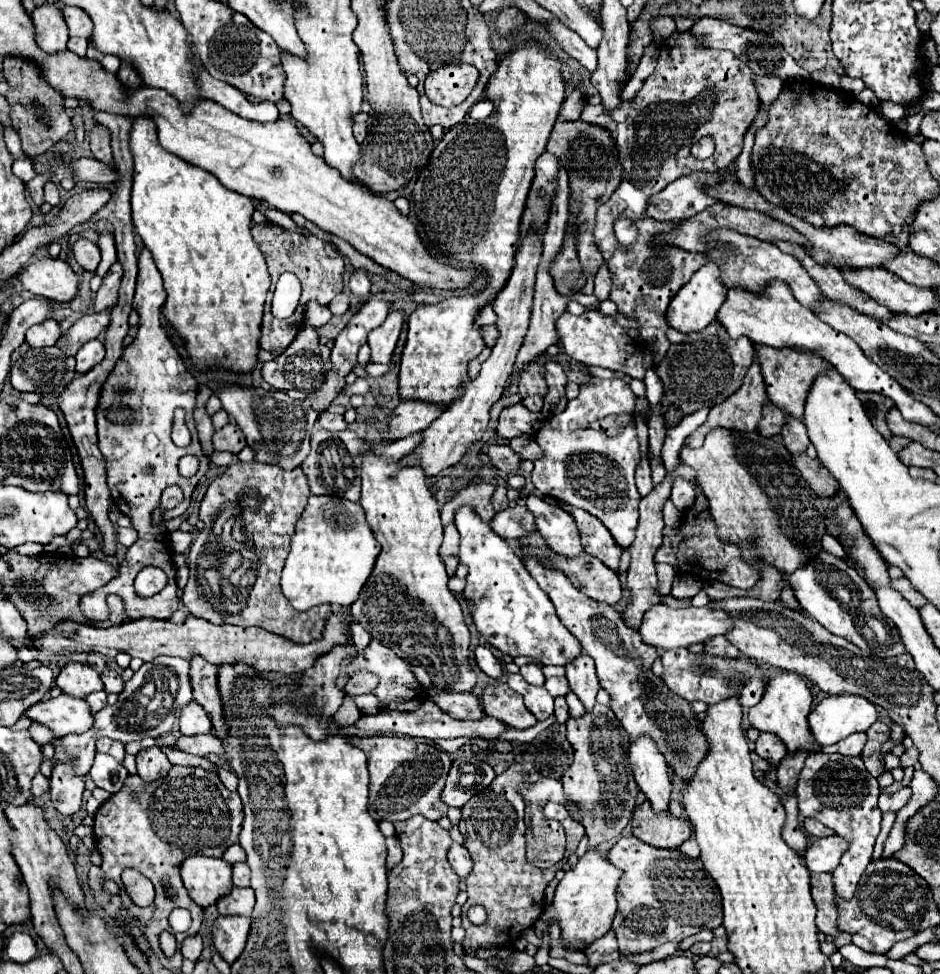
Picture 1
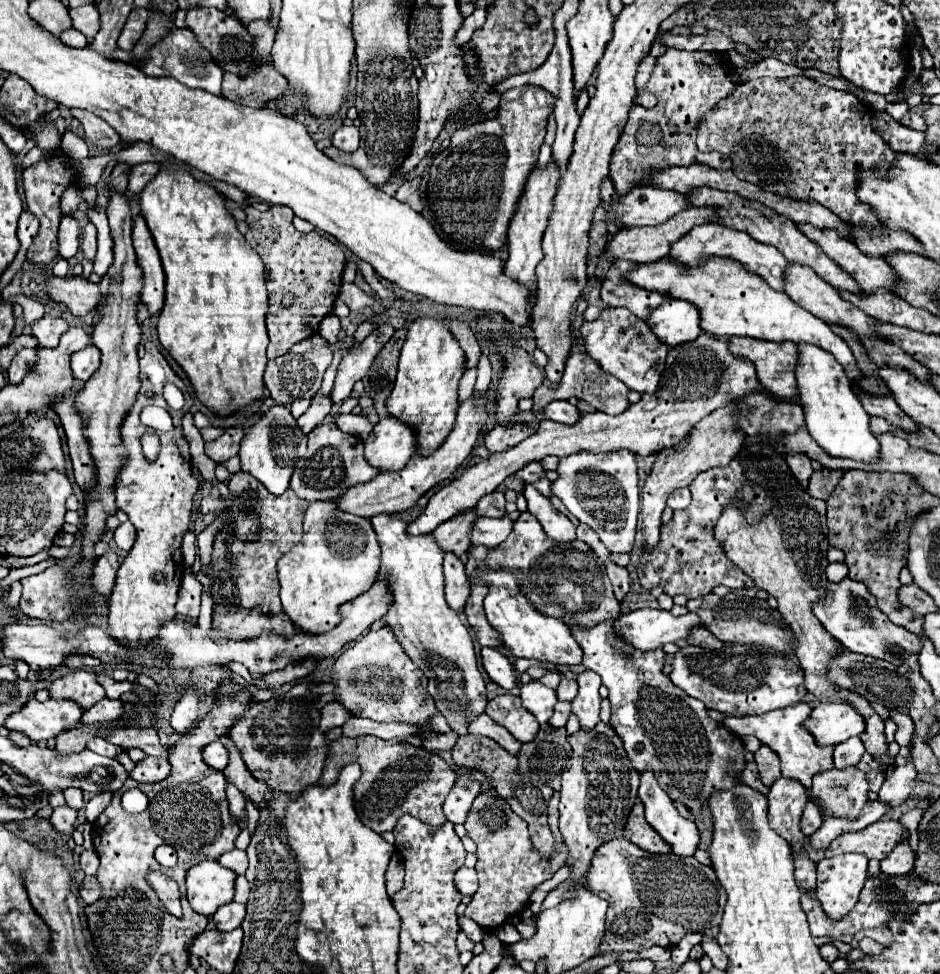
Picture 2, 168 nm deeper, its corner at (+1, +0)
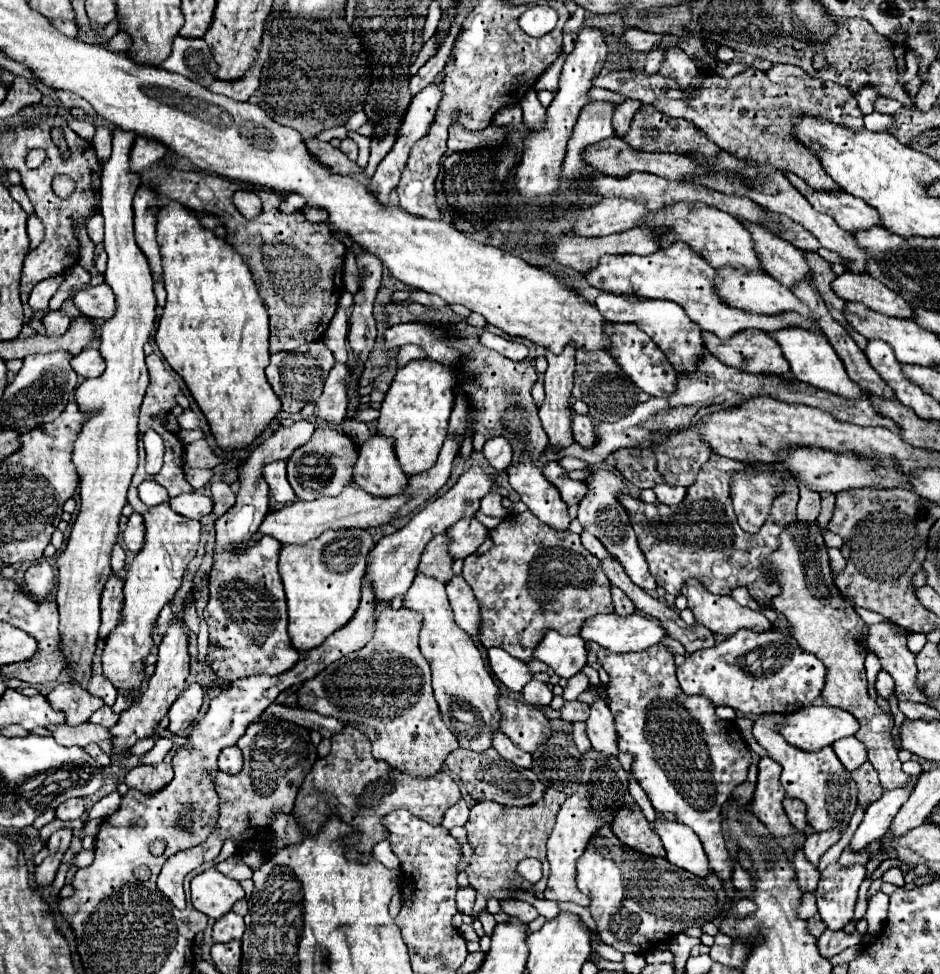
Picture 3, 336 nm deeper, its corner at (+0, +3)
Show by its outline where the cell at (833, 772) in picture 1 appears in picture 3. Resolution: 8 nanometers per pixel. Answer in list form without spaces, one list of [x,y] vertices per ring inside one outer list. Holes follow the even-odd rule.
[[[832,864],[822,872],[816,890],[816,904],[820,920],[828,930],[842,930],[854,918],[856,896],[864,878],[864,866],[842,868]]]

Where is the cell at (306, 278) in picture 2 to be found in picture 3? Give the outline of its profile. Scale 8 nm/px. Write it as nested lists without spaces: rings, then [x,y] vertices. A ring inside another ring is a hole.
[[[156,162],[144,170],[142,182],[150,182],[154,190],[168,200],[176,200],[194,212],[214,214],[222,220],[222,226],[228,230],[226,242],[248,264],[260,298],[268,308],[272,354],[294,352],[298,346],[320,340],[326,334],[344,292],[342,264],[346,254],[346,246],[330,234],[328,224],[312,224],[300,210],[292,214],[280,212],[278,206],[284,202],[284,196],[270,192],[268,188],[232,182],[220,176],[210,176],[208,172],[180,172],[164,162]],[[236,190],[252,190],[260,196],[262,212],[256,218],[246,220],[236,210],[232,202]]]

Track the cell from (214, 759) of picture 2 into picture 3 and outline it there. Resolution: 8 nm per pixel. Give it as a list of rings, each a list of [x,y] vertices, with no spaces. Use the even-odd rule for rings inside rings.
[[[228,746],[218,756],[218,768],[228,774],[236,774],[242,768],[242,752],[238,746]]]

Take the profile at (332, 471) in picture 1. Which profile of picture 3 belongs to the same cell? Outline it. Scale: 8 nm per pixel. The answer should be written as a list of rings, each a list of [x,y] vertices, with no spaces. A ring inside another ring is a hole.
[[[330,426],[316,428],[308,444],[296,448],[296,452],[292,452],[292,456],[288,458],[286,462],[288,482],[300,500],[316,500],[320,496],[338,496],[344,490],[344,486],[352,482],[352,466],[356,458],[358,458],[358,448],[346,434]]]

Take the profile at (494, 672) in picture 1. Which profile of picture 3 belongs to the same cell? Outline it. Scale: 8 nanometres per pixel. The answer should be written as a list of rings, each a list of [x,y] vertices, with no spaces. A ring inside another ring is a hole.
[[[490,648],[488,650],[488,660],[492,666],[492,672],[496,674],[496,678],[512,692],[522,692],[522,688],[532,680],[532,672],[528,668],[528,664],[524,664],[522,660],[512,658],[508,652],[500,650],[500,648]]]

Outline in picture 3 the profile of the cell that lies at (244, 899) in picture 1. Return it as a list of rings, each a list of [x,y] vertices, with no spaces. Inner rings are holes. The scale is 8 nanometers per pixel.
[[[228,912],[224,918],[216,920],[212,928],[212,940],[218,944],[226,944],[230,940],[240,940],[244,934],[244,920],[242,916]]]

